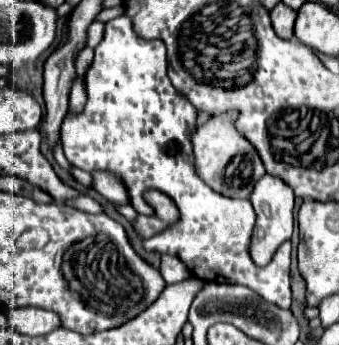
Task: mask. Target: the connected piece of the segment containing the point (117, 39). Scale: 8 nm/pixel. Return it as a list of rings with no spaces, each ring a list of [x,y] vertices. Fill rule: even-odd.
[[[127,16],[113,18],[105,22],[103,40],[95,48],[95,58],[85,74],[87,86],[87,102],[81,114],[67,114],[61,124],[61,142],[67,160],[85,170],[85,172],[109,172],[121,182],[125,182],[129,204],[139,214],[153,214],[153,208],[143,200],[143,192],[155,188],[167,194],[179,208],[179,222],[169,224],[163,234],[151,236],[143,240],[143,248],[147,252],[159,252],[179,258],[191,274],[199,276],[199,280],[207,282],[229,282],[243,284],[255,290],[261,298],[273,302],[275,306],[291,306],[291,288],[289,288],[289,264],[291,264],[291,242],[285,242],[271,264],[259,268],[253,264],[249,256],[249,240],[255,224],[255,212],[249,200],[233,200],[213,192],[193,170],[193,150],[191,150],[191,134],[195,132],[197,110],[183,98],[171,84],[167,76],[167,60],[165,60],[165,44],[161,40],[143,40],[131,28],[131,20]]]

